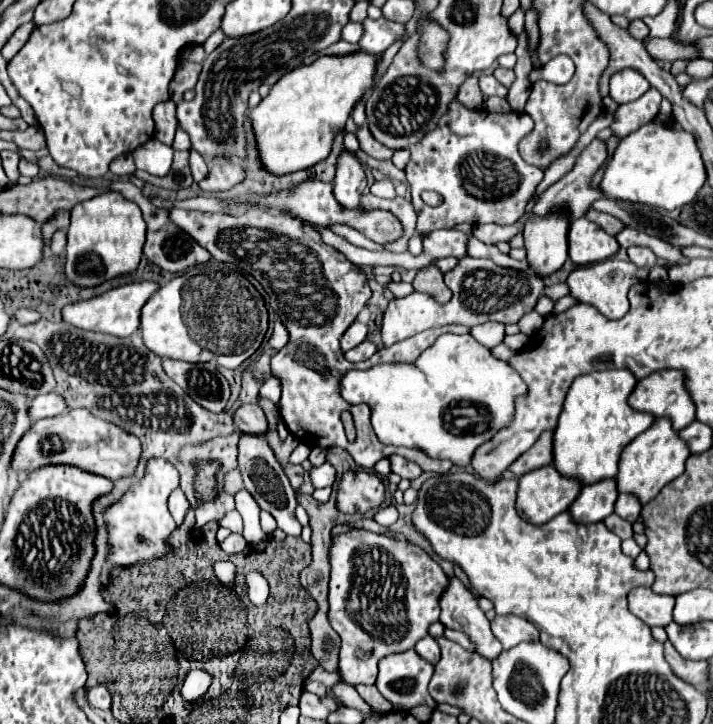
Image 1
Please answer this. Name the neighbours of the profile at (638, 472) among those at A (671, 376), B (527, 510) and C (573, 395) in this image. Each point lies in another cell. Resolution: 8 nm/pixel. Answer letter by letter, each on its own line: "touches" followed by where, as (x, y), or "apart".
A: touches (668, 420)
B: apart
C: touches (629, 443)

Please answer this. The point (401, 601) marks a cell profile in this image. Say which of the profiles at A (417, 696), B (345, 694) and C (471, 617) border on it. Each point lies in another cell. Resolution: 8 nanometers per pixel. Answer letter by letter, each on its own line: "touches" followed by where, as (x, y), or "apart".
A: touches (388, 655)
B: touches (348, 683)
C: touches (439, 598)

